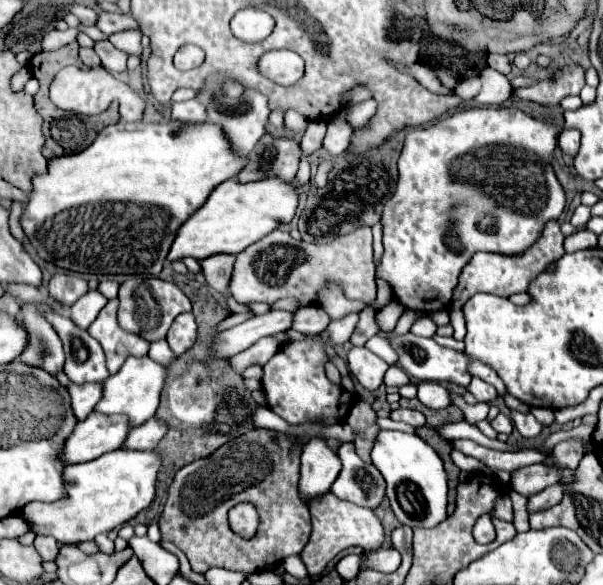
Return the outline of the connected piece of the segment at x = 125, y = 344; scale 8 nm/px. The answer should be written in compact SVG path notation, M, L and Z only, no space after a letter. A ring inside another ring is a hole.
M117 299L109 301L101 309L99 317L87 329L101 343L105 351L109 373L119 371L119 367L125 363L127 357L147 355L149 351L149 343L143 337L127 333L117 325L117 305L119 305Z

